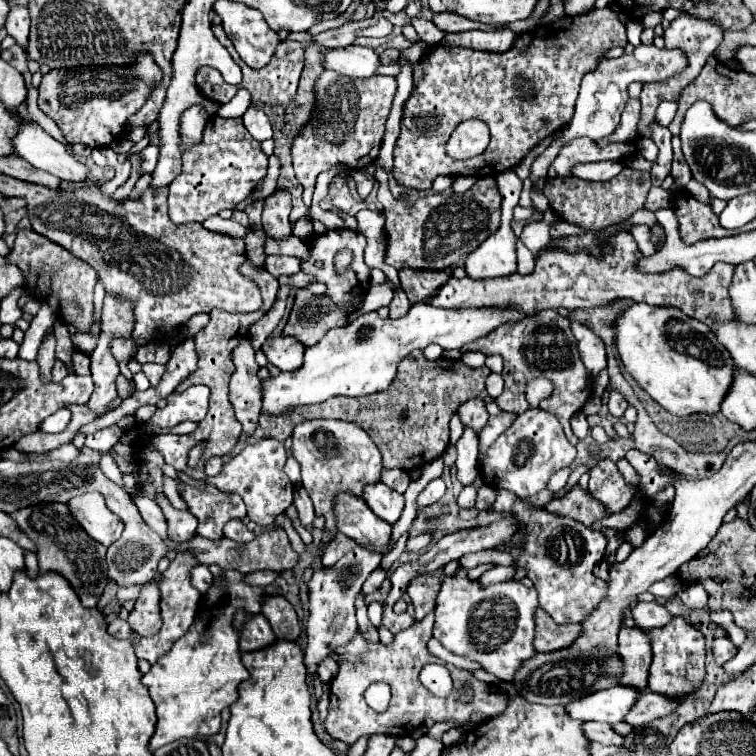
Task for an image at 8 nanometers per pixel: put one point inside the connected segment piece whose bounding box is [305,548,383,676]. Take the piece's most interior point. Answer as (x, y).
(332, 591)

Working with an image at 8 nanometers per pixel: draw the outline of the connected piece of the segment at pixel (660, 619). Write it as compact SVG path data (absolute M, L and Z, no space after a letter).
M637 602L633 608L631 608L631 614L635 618L635 622L643 628L643 630L649 630L649 628L663 628L673 616L667 612L665 606L657 604L657 602Z

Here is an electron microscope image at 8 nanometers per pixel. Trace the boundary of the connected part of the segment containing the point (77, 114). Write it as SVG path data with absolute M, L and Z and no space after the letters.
M149 54L137 56L137 64L129 68L71 68L71 70L49 70L43 74L39 84L39 108L61 128L69 144L85 144L91 148L109 146L113 140L123 138L127 128L127 118L137 112L149 98L149 88L161 82L161 70L153 64Z

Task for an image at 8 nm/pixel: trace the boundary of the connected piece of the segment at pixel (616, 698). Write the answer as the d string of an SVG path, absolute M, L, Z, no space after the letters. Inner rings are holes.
M611 686L601 692L593 692L589 696L577 698L563 708L575 720L583 720L583 722L597 720L597 722L617 724L629 712L633 700L637 700L637 694L639 692L635 688Z

